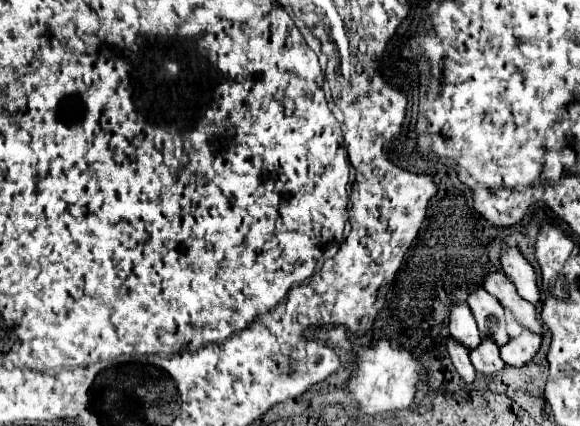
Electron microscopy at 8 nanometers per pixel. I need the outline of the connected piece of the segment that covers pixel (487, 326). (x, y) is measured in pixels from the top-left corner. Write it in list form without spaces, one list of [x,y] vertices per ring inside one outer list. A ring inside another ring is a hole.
[[[480,286],[478,290],[472,290],[468,294],[466,302],[476,318],[476,324],[482,336],[490,336],[498,346],[504,346],[508,342],[508,334],[506,334],[506,322],[504,322],[504,308],[498,302],[498,298],[494,298]]]

